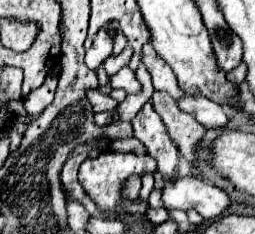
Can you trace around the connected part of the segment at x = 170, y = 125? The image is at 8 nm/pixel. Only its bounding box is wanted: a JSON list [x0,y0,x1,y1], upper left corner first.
[152,90,204,164]

